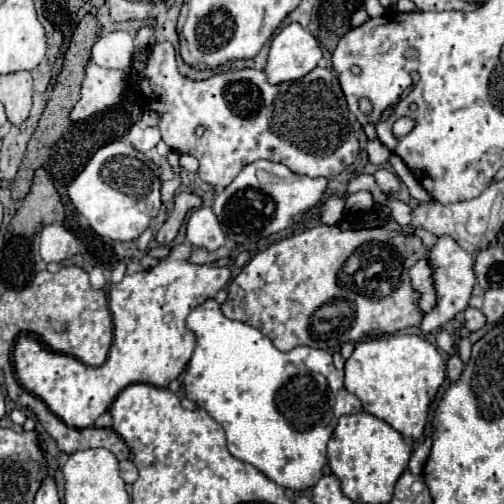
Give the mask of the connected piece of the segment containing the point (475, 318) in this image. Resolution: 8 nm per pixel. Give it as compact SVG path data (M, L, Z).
M468 307L468 309L464 311L464 317L466 317L464 327L466 327L470 333L472 333L472 331L482 329L482 327L484 327L484 323L486 323L486 317L484 317L478 309L472 309L472 307Z

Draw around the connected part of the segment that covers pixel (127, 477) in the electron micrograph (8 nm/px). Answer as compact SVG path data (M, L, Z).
M130 459L120 461L120 477L122 477L126 483L134 483L134 481L136 481L136 477L138 477L136 471L138 471L138 469L136 469L136 465L134 465Z

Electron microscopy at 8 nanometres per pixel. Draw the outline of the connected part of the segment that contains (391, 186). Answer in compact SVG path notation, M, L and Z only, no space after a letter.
M378 169L374 173L374 179L378 183L378 187L386 193L386 195L392 195L400 189L400 179L390 171L390 169Z

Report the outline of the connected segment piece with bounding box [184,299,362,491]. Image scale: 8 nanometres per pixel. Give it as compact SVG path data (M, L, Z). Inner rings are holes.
M208 299L202 305L198 305L188 315L186 327L196 337L196 347L184 373L186 397L192 399L196 405L204 407L224 427L228 437L228 451L236 459L254 465L268 479L286 489L306 491L308 487L314 487L322 477L322 467L328 461L326 443L332 437L334 415L342 417L362 411L362 403L344 389L342 373L334 367L332 355L310 347L296 347L290 353L282 353L258 329L222 317L220 305L214 299ZM322 375L336 391L336 407L334 407L334 395L328 389Z

